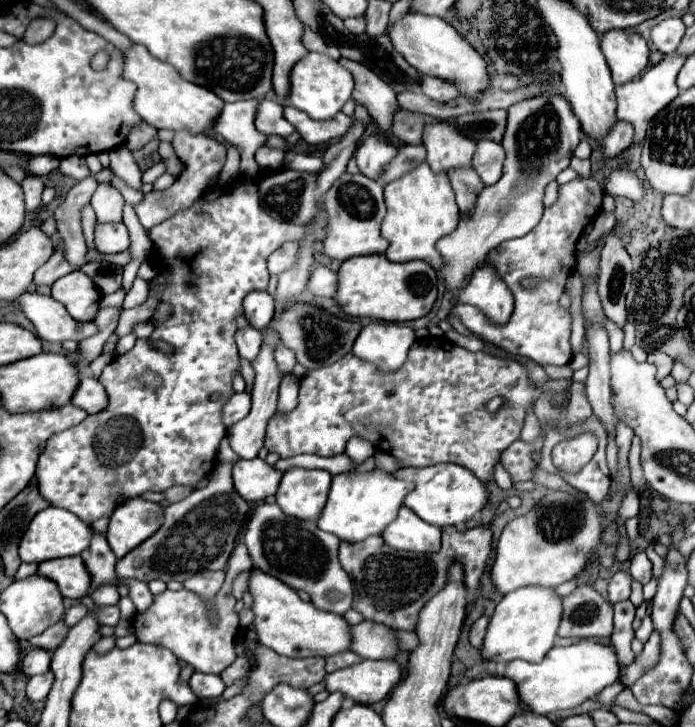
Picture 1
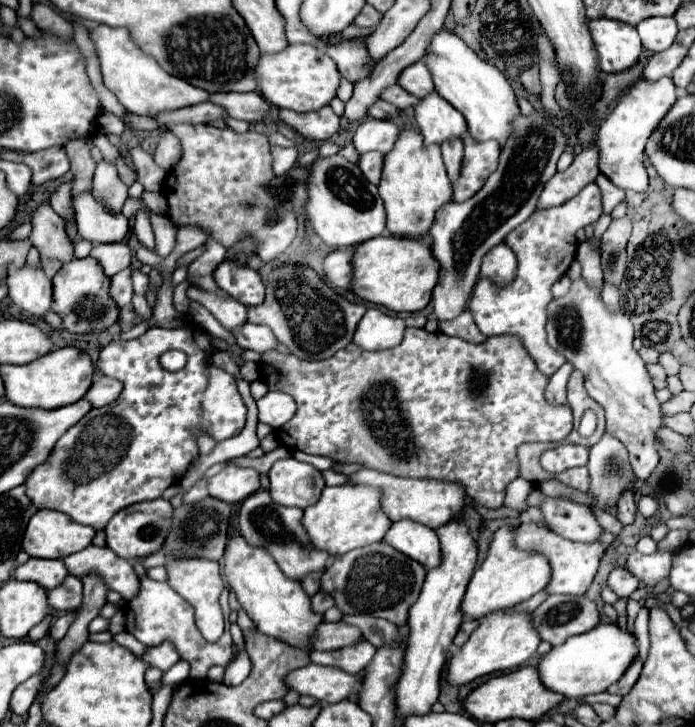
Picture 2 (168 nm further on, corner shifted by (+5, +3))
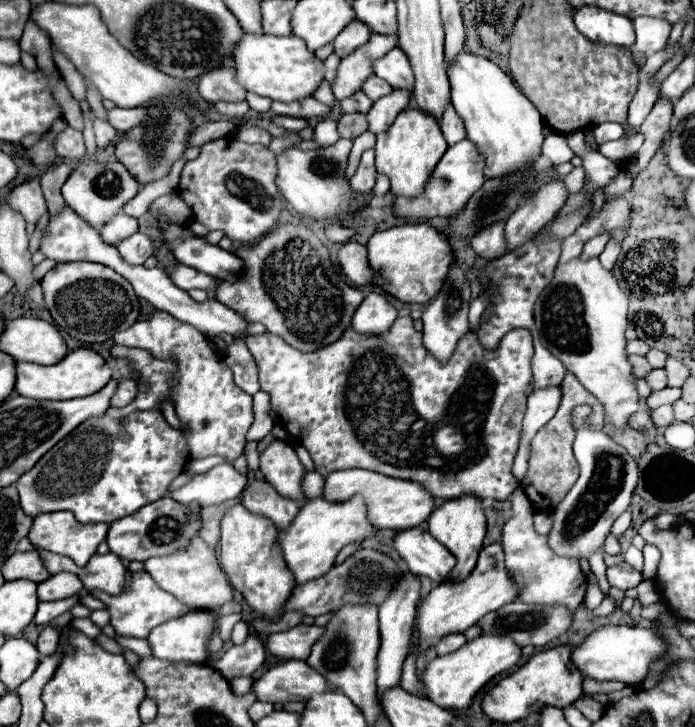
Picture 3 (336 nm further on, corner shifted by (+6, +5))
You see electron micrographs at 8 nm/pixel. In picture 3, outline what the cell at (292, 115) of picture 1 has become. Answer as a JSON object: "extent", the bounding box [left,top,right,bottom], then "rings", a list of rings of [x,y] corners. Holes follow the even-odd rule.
{"extent":[272,96,328,118],"rings":[[[312,96],[296,100],[296,102],[272,102],[274,114],[280,116],[296,116],[296,118],[324,118],[328,114],[328,106],[314,100]]]}

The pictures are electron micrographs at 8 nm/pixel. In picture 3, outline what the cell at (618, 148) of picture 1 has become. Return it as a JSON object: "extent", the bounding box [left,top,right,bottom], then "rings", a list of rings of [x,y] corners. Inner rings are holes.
{"extent":[506,180,566,252],"rings":[[[562,180],[546,182],[536,190],[508,220],[506,220],[506,252],[514,252],[528,240],[536,236],[536,232],[556,216],[566,200],[566,186]]]}

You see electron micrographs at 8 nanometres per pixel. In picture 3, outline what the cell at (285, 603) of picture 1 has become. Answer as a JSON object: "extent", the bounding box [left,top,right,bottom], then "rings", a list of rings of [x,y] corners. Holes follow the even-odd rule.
{"extent":[220,502,296,618],"rings":[[[240,502],[226,508],[220,520],[220,562],[230,580],[230,584],[242,592],[248,606],[260,612],[264,618],[278,618],[284,610],[286,596],[296,584],[290,584],[290,572],[282,564],[282,556],[274,552],[274,536],[278,536],[276,526],[266,516],[248,512]]]}

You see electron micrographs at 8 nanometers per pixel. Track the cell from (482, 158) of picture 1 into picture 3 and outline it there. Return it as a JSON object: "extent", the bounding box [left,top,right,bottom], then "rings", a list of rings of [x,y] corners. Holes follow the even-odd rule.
{"extent":[392,140,484,218],"rings":[[[460,140],[454,146],[448,146],[446,154],[434,168],[432,176],[428,178],[424,192],[416,198],[410,200],[398,200],[394,196],[392,210],[398,218],[450,218],[454,216],[466,202],[468,198],[484,184],[484,174],[482,174],[482,156],[478,156],[478,150],[470,140]]]}

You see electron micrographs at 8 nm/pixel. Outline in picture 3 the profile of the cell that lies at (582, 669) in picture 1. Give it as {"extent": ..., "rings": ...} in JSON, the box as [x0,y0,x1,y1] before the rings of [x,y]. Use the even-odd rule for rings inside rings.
{"extent":[572,626,668,684],"rings":[[[602,626],[574,648],[572,662],[582,672],[582,676],[590,676],[596,680],[620,680],[624,684],[640,684],[650,674],[652,662],[660,660],[666,652],[668,646],[666,642],[662,642],[654,626]]]}

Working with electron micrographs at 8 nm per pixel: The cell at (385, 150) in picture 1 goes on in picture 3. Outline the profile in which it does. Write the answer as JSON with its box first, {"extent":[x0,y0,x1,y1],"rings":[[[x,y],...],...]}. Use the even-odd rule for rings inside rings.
{"extent":[368,88,412,134],"rings":[[[394,88],[388,96],[382,96],[380,100],[376,100],[368,112],[370,130],[374,134],[386,130],[388,124],[392,124],[396,120],[398,112],[402,112],[410,104],[410,98],[412,98],[412,90]]]}

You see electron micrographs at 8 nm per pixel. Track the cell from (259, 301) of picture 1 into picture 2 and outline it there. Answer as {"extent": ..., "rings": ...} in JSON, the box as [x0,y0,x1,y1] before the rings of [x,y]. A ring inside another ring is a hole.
{"extent":[213,262,265,306],"rings":[[[221,262],[213,272],[219,288],[229,292],[237,302],[245,306],[259,306],[265,300],[265,286],[259,272],[249,266],[237,266],[235,262]]]}

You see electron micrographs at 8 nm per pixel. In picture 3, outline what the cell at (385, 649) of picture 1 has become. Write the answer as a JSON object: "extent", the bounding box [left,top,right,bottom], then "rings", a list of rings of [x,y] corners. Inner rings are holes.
{"extent":[266,624,322,660],"rings":[[[298,624],[286,632],[270,634],[266,640],[266,648],[272,656],[284,660],[306,660],[310,656],[310,648],[314,640],[322,636],[322,628]]]}

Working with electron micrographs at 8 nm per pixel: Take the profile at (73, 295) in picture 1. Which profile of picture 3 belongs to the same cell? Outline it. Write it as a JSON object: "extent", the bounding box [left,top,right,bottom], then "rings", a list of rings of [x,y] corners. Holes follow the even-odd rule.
{"extent":[44,262,140,344],"rings":[[[66,262],[56,264],[44,278],[44,304],[52,314],[60,330],[78,338],[86,344],[106,342],[114,338],[116,332],[130,328],[140,316],[140,300],[134,294],[132,284],[118,276],[112,268],[94,262]]]}

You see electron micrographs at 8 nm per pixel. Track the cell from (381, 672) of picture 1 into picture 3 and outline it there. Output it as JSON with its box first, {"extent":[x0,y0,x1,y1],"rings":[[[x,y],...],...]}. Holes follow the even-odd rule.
{"extent":[252,660,330,704],"rings":[[[286,660],[274,664],[252,684],[256,700],[270,704],[304,702],[314,694],[326,692],[328,688],[330,686],[326,684],[326,678],[318,676],[318,672],[314,672],[302,660]]]}

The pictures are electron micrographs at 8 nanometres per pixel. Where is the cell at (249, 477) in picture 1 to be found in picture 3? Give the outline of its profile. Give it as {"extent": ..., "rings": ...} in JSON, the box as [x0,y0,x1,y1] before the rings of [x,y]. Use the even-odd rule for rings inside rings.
{"extent":[170,464,246,508],"rings":[[[218,464],[208,472],[194,476],[188,484],[174,490],[170,496],[180,504],[198,502],[204,508],[238,498],[246,482],[246,476],[236,472],[232,464]]]}

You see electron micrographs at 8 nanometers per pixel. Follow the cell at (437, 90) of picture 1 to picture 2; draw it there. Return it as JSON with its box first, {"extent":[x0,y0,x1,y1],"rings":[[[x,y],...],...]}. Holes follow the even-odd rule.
{"extent":[397,62,433,98],"rings":[[[415,62],[407,70],[403,70],[397,84],[403,86],[407,92],[411,92],[417,98],[425,98],[433,92],[433,82],[431,82],[431,76],[427,74],[427,66],[423,62]]]}

